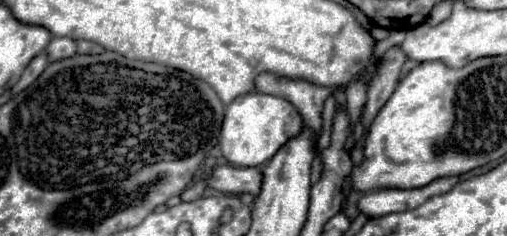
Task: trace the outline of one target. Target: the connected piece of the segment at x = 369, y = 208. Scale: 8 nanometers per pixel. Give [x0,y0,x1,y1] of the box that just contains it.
[358,178,460,218]

